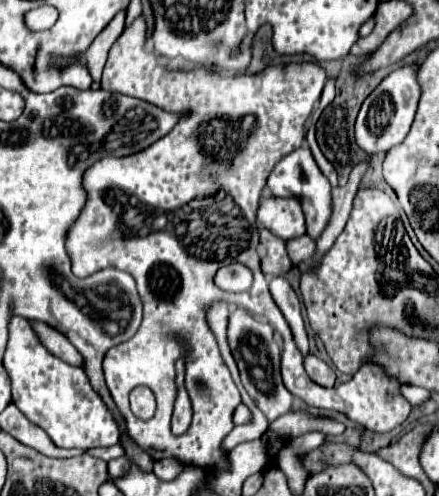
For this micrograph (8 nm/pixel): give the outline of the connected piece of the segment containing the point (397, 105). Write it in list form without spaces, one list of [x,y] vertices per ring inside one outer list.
[[[406,64],[394,72],[390,72],[368,96],[356,118],[356,142],[364,152],[388,152],[392,146],[400,144],[414,120],[416,106],[420,100],[420,84],[418,84],[418,64]]]

